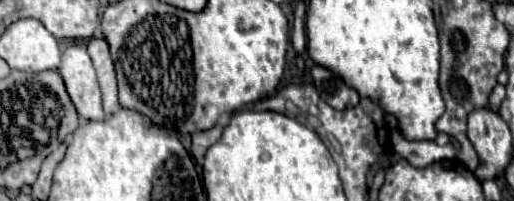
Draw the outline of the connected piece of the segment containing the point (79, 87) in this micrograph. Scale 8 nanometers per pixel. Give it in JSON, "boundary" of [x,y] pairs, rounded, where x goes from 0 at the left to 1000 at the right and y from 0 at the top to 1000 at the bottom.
{"boundary":[[[163,229],[128,239],[113,358],[125,388],[128,448],[152,567],[171,597],[202,597],[206,567],[198,547],[195,428],[167,239]]]}

